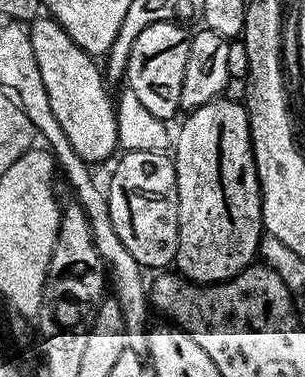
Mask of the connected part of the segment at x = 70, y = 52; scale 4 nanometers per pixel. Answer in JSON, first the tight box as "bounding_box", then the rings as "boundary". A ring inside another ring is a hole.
{"bounding_box":[28,18,119,166],"boundary":[[[53,18],[45,19],[34,20],[28,31],[32,50],[36,50],[36,63],[40,66],[40,74],[52,102],[52,114],[56,114],[56,122],[60,122],[60,130],[68,134],[72,150],[76,150],[87,164],[97,166],[101,160],[108,159],[110,155],[113,157],[119,151],[115,97],[112,92],[110,96],[106,89],[108,80],[99,61],[78,46]]]}

